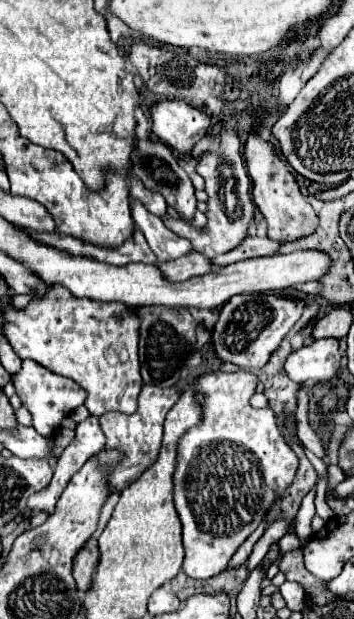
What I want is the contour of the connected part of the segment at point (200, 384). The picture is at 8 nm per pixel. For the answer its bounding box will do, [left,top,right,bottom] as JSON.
[173,371,297,579]

